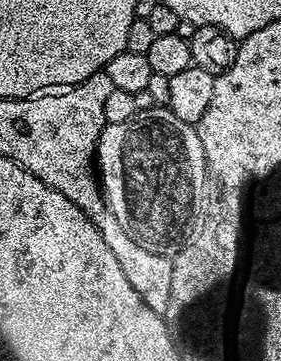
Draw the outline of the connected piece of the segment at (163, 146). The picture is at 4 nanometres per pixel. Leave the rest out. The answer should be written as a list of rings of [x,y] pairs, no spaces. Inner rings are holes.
[[[165,106],[141,109],[133,114],[133,118],[129,118],[129,122],[106,123],[103,125],[103,133],[99,135],[97,172],[101,177],[103,198],[107,201],[108,208],[115,210],[115,216],[118,217],[118,225],[123,224],[125,234],[129,238],[133,238],[133,242],[137,242],[137,246],[141,246],[145,250],[153,250],[156,254],[163,254],[163,251],[165,251],[166,248],[172,247],[171,249],[174,249],[176,245],[180,243],[181,237],[184,235],[185,229],[188,227],[189,221],[193,216],[193,211],[191,212],[191,203],[195,200],[195,191],[198,190],[199,184],[201,188],[201,185],[204,183],[206,170],[207,163],[205,162],[205,150],[201,146],[201,138],[199,137],[196,125],[181,122],[181,118],[177,118],[177,114],[173,114]]]

